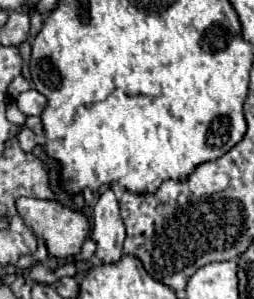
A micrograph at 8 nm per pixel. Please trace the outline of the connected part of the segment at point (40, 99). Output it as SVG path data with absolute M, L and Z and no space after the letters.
M27 90L27 92L21 92L19 98L17 98L17 106L19 110L25 114L25 116L39 116L45 108L47 100L43 94L39 94L37 90Z

